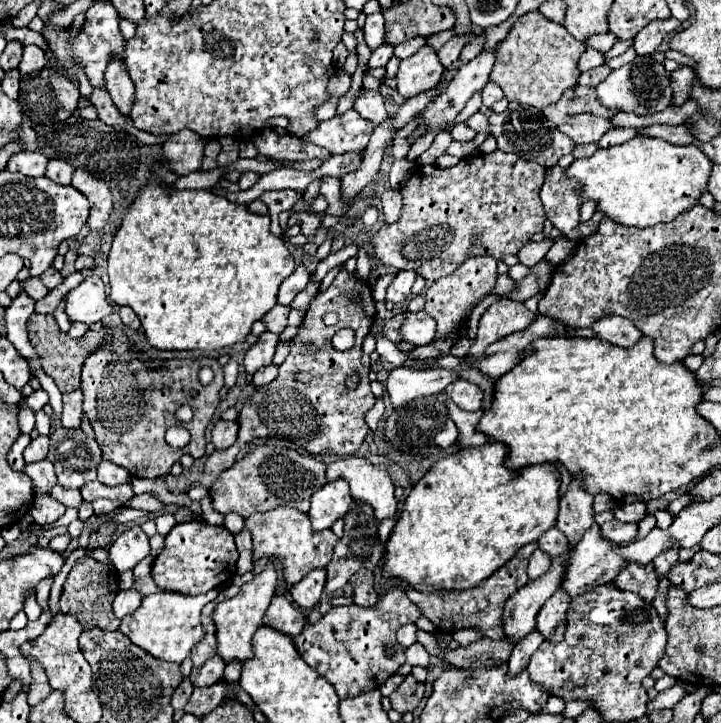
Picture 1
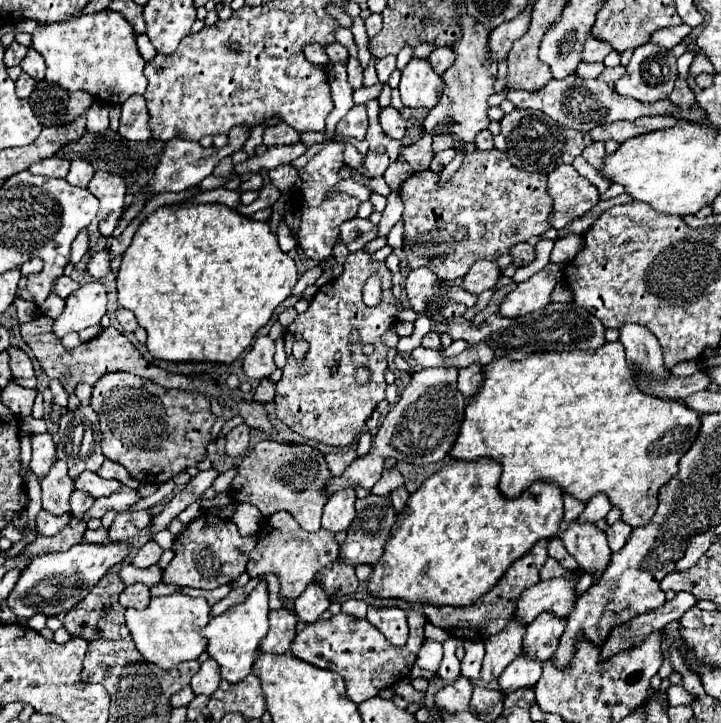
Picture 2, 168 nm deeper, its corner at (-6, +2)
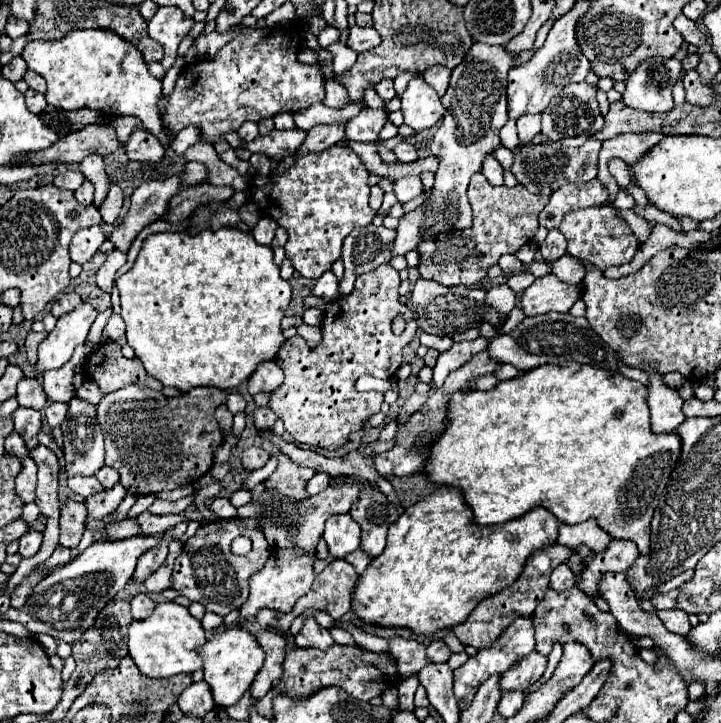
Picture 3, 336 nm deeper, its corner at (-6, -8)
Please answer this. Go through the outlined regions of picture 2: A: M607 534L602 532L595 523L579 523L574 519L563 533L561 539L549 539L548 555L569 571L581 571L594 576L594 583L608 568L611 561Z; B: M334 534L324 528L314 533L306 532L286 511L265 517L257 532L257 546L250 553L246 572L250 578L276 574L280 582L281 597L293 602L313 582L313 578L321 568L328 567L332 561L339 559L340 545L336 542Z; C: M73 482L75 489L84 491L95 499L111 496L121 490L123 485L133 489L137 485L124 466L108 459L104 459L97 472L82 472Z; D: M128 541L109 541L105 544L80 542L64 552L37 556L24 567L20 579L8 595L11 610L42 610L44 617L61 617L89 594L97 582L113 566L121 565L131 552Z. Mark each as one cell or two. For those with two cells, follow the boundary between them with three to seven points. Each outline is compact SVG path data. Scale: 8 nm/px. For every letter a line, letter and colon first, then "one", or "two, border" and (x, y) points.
A: two, border (561, 538), (563, 546), (580, 568)
B: one
C: two, border (96, 473), (104, 478), (115, 478), (123, 484)
D: one

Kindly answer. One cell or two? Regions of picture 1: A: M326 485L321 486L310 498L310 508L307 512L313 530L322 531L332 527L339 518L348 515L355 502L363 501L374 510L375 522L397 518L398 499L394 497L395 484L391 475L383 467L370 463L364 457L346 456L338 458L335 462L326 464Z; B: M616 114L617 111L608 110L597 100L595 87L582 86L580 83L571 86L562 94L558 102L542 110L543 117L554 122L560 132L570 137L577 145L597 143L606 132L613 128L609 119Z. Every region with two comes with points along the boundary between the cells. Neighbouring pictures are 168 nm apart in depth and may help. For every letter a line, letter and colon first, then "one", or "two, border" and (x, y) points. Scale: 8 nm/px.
A: two, border (327, 481), (335, 477), (344, 479), (354, 502)
B: two, border (609, 118), (588, 112), (574, 113), (558, 126)

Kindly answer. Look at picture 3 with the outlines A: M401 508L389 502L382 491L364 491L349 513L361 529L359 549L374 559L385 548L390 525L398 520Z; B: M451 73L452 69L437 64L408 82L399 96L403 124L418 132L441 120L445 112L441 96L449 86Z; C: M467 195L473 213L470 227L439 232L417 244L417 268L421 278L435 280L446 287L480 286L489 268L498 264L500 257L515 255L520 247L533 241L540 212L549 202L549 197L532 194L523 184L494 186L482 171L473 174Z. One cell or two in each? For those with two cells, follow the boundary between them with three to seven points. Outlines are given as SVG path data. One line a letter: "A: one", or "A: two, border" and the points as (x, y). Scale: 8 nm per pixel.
A: one
B: two, border (422, 75), (421, 77), (440, 96)
C: one

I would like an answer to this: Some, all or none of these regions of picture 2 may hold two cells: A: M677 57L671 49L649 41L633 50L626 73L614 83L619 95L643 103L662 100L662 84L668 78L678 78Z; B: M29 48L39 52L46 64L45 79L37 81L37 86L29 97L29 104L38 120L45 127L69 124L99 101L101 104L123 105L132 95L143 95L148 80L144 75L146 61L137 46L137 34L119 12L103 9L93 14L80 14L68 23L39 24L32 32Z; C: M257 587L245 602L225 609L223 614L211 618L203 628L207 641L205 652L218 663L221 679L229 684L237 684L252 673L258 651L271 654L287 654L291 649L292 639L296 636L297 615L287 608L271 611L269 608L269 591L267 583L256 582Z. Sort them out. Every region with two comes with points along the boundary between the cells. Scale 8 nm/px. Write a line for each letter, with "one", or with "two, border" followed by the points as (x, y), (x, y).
A: one
B: two, border (44, 79), (70, 91), (86, 91), (95, 100)
C: two, border (271, 611), (267, 616), (268, 629), (258, 644), (259, 650)

